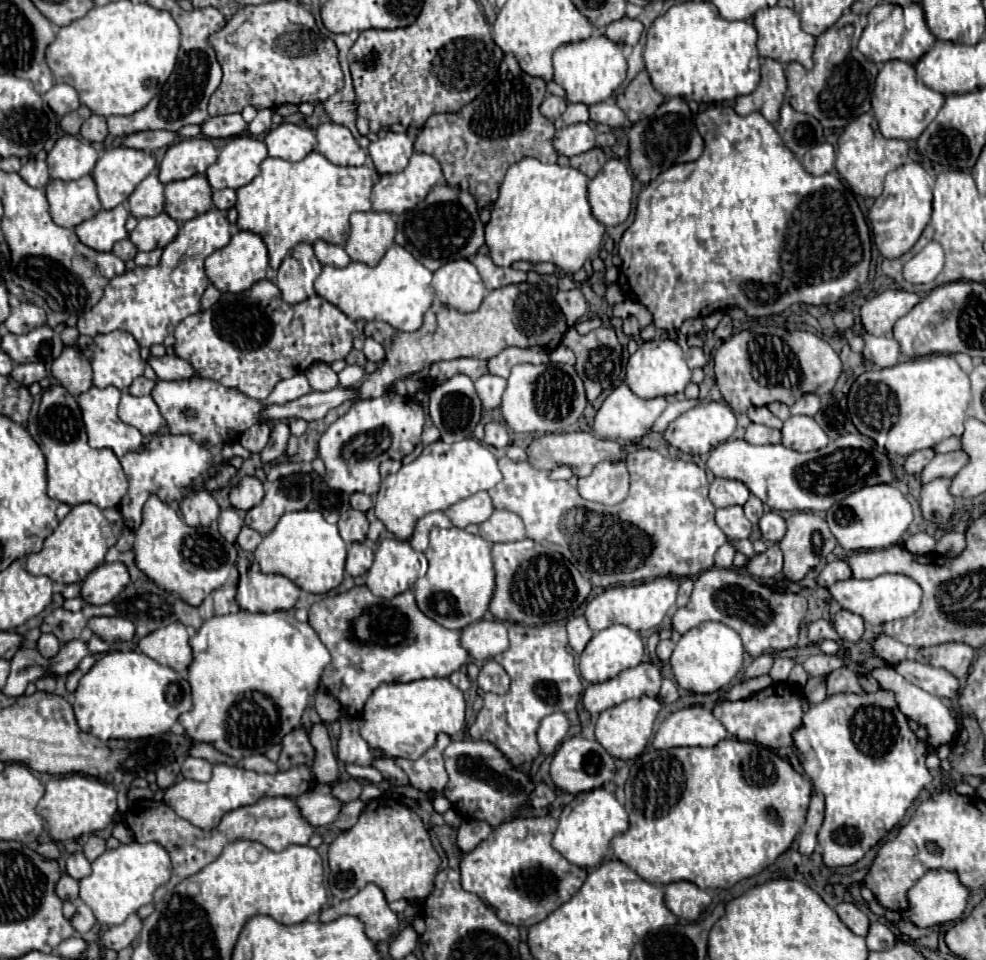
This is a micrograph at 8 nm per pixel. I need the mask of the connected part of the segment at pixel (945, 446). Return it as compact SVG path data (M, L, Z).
M950 437L950 439L944 439L940 445L936 445L934 451L938 451L938 453L948 453L948 451L960 449L960 445L962 445L960 437Z

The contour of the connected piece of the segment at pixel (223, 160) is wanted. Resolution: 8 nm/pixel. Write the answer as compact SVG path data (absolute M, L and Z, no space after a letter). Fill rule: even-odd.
M232 137L220 151L218 161L208 167L206 177L212 189L240 189L250 183L258 171L260 163L268 157L266 145L254 137Z

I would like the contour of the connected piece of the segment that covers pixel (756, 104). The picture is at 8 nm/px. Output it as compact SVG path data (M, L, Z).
M766 59L762 63L762 79L758 87L750 95L740 95L734 109L738 115L750 115L754 111L760 111L770 123L776 123L780 119L780 105L784 101L784 93L784 65L774 59Z

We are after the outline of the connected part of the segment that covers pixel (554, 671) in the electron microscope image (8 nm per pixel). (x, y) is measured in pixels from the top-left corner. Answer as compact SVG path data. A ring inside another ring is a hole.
M512 623L508 627L510 647L508 651L494 657L496 663L504 667L510 677L510 689L504 695L486 693L484 707L480 709L476 723L472 725L472 735L482 741L490 741L496 749L500 749L512 765L530 763L540 755L540 747L536 741L536 731L540 721L554 713L564 711L570 715L570 731L568 737L580 733L578 723L578 703L582 697L580 675L574 665L574 657L568 651L566 627L558 623L546 625L520 625Z

